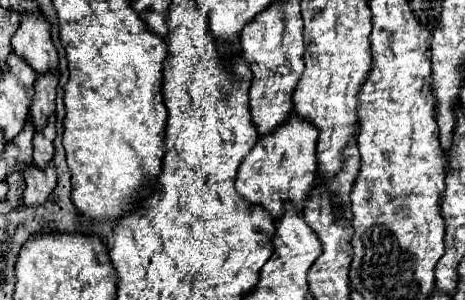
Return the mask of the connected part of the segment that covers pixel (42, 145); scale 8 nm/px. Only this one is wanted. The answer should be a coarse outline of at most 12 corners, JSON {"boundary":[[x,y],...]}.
{"boundary":[[56,127],[46,129],[34,135],[34,163],[48,167],[52,161]]}

